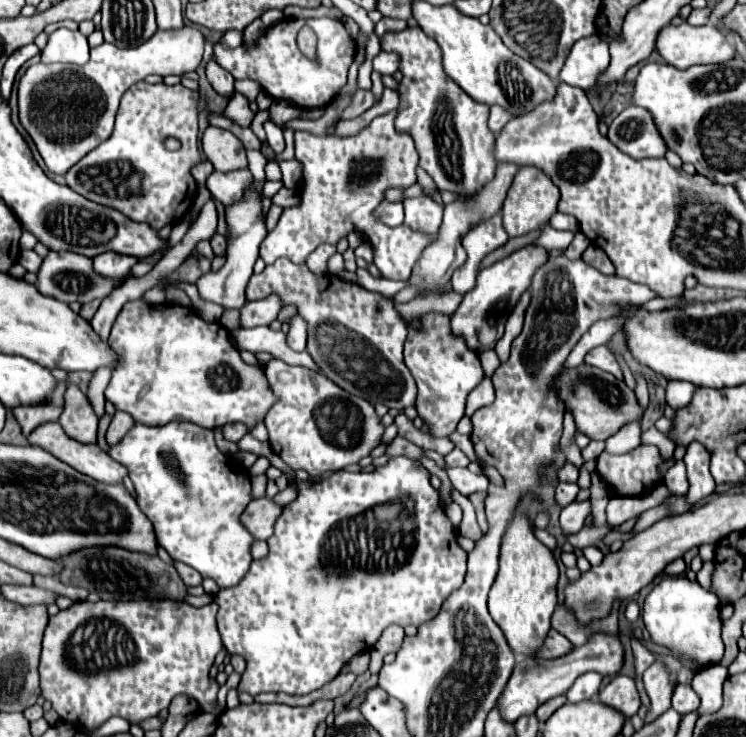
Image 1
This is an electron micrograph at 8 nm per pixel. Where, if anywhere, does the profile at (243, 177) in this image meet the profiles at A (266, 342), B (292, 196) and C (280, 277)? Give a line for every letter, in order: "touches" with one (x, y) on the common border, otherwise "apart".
A: apart
B: apart
C: apart

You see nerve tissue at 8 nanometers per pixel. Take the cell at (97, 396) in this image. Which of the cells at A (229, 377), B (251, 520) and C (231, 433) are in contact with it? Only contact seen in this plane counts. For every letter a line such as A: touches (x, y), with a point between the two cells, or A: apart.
A: touches (107, 384)
B: apart
C: apart

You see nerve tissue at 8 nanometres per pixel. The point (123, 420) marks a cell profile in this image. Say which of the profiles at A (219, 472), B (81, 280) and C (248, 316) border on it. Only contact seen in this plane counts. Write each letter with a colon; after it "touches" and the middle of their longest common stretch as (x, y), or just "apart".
A: touches (124, 436)
B: apart
C: apart

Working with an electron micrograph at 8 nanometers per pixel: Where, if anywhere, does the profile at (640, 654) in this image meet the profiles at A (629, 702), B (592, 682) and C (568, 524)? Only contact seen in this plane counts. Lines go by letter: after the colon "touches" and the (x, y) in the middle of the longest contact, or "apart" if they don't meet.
A: touches (637, 691)
B: apart
C: apart

